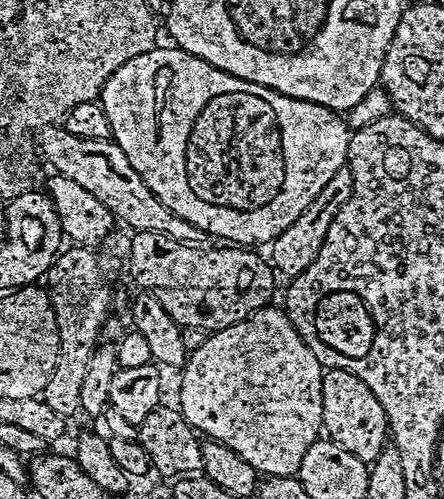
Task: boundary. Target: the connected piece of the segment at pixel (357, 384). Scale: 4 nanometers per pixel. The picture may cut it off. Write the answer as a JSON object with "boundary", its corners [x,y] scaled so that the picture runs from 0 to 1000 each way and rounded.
{"boundary":[[[743,737],[725,752],[727,766],[727,858],[748,880],[773,892],[791,910],[800,910],[824,926],[854,918],[872,896],[876,844],[867,840],[867,824],[836,790],[831,776],[800,749],[770,737]]]}

